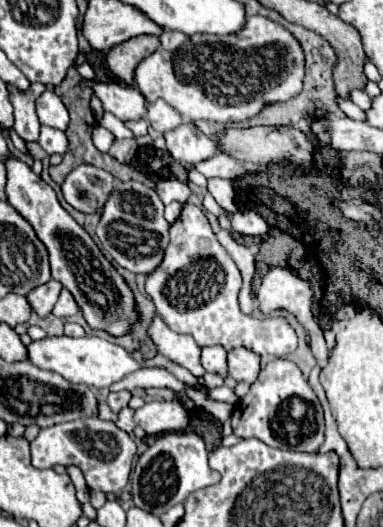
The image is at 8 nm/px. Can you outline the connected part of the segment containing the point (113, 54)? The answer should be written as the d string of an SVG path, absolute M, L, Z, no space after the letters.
M156 35L134 37L134 39L128 39L128 41L120 43L118 47L114 47L106 55L106 63L108 63L108 69L118 79L122 79L126 85L134 85L136 65L140 65L140 61L144 61L144 57L152 55L158 49L160 49L160 39Z

